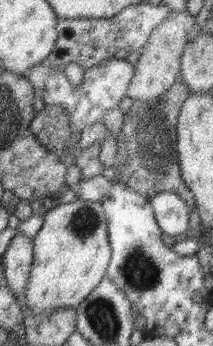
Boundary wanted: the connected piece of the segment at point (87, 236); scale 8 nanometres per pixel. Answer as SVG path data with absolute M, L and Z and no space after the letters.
M78 199L51 207L32 242L32 265L23 294L25 309L31 315L55 309L75 310L106 277L112 251L100 202Z

